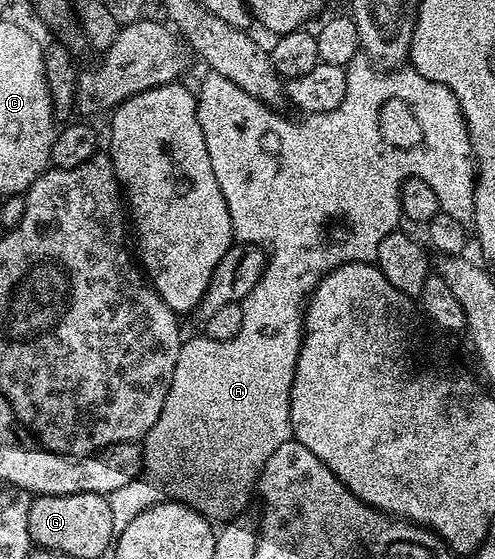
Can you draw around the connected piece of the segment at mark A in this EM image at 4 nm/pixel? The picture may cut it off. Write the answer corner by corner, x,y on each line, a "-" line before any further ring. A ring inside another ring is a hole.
358,57
347,68
347,94
339,109
331,109
331,113
305,115
302,123
296,123
285,115
280,115
270,104
261,103
251,93
245,93
235,85
235,81
227,81
219,73
209,71
202,81
201,88
196,88
197,116
203,129
203,141
207,141
207,157
211,157
211,169
215,169
215,181
219,181
219,189
227,201
227,209
231,217
234,236
245,245
266,245
267,262
265,272
259,277
255,289
241,303
243,309
243,329
231,341
215,341
198,337
186,338
181,344
179,361
175,361
175,373
171,377
171,389
167,389
167,401
163,401
163,413
159,413
159,421
145,436
143,450
145,464
141,476
131,485
123,485
123,489
115,489
108,495
111,505
111,517
115,517
115,528
120,529
131,525
143,509
154,507
160,503
182,503
195,509
203,518
224,525
240,516
241,511
249,503
249,490
258,486
267,464
273,454
279,451
284,443
290,442
291,428
289,426
289,394
295,377
295,365
301,348
301,336
305,333
305,304
317,282
329,271
335,270
344,263
373,263
377,258
379,241
387,237
387,233
398,230
402,222
401,186
405,180
415,178
427,181
431,189
435,189
435,197
441,202
441,209
448,211
455,221
466,225
473,221
473,189
475,186
475,156
473,146
469,144
469,129
465,126
465,118
461,115
461,106
453,96
453,91
427,77
423,77
412,66
405,65
400,69
378,69
368,58

